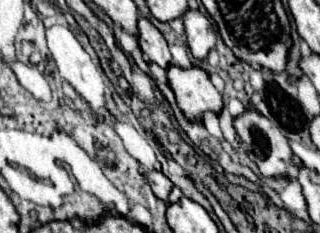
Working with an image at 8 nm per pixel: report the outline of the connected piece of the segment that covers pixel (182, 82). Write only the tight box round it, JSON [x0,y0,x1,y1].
[168,66,222,122]

